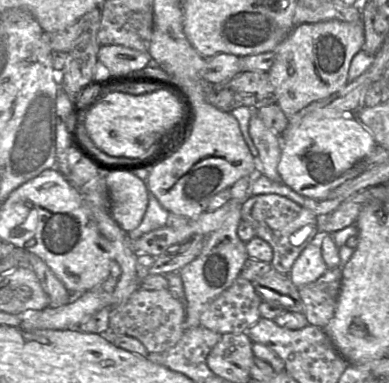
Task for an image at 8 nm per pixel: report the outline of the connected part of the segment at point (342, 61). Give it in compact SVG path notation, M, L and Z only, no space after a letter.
M333 19L295 25L274 49L274 60L267 71L276 103L284 114L290 118L310 102L326 98L347 84L351 60L362 49L363 43L361 19L354 22Z

